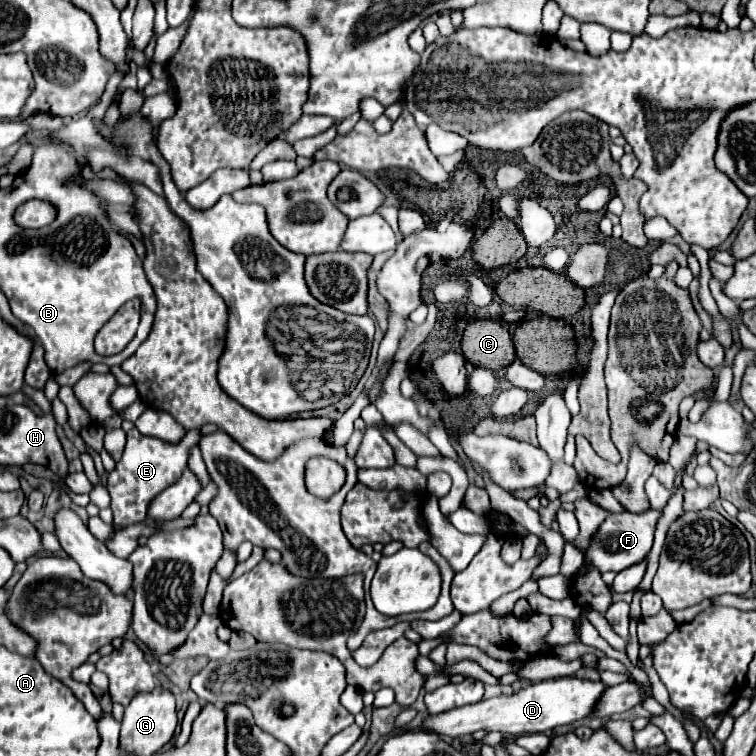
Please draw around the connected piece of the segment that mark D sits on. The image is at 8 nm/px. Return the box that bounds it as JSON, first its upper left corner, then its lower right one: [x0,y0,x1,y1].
[424,677,606,737]

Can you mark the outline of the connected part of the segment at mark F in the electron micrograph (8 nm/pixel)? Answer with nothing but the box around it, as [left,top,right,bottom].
[586,509,662,573]

